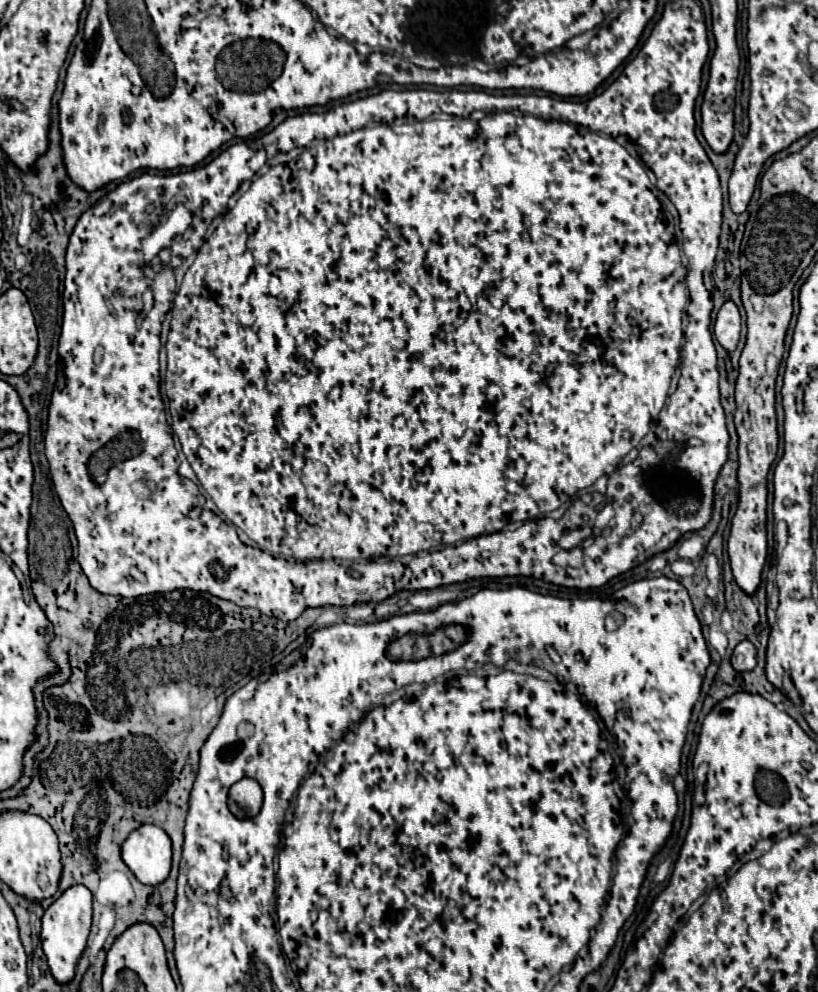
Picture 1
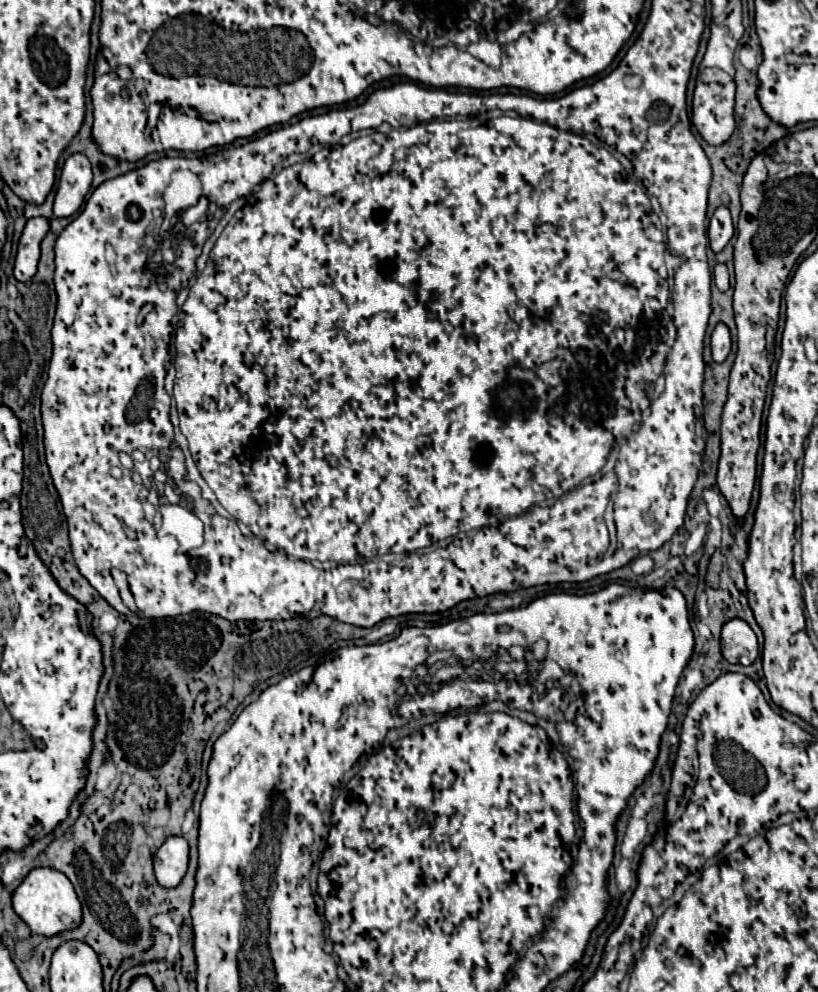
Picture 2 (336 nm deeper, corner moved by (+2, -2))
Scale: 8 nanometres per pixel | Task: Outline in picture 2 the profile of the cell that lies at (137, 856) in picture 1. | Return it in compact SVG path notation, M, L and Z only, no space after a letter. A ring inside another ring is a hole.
M169 836L153 856L153 870L159 886L173 888L187 872L189 844L181 836Z

